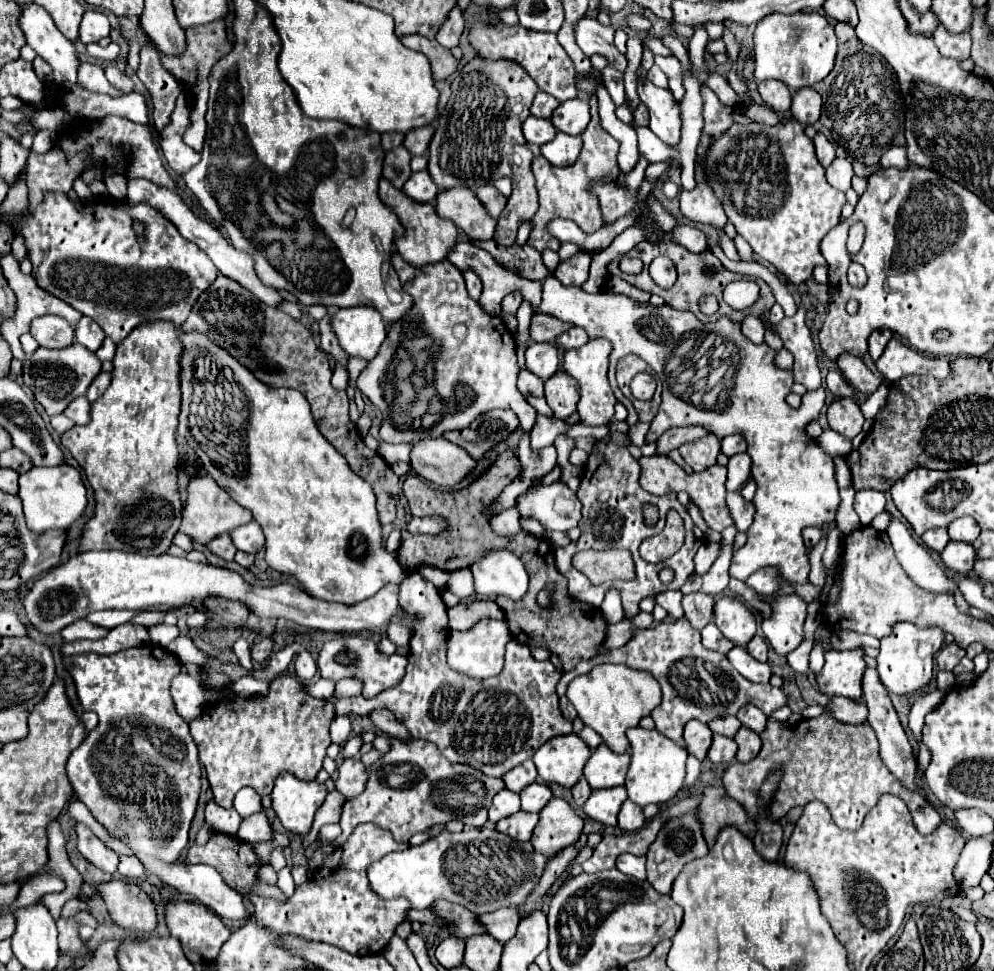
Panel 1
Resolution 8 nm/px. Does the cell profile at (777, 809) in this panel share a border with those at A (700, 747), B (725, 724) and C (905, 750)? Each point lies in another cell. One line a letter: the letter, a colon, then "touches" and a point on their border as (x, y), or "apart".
A: apart
B: apart
C: touches (885, 764)

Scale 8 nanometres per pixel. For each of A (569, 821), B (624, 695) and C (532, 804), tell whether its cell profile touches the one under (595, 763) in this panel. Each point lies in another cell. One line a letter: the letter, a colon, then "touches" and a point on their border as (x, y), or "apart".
A: apart
B: touches (613, 750)
C: apart

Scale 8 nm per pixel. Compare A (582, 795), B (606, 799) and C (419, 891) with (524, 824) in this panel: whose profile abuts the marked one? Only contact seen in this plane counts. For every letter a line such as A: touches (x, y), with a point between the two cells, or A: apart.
A: apart
B: apart
C: touches (509, 835)

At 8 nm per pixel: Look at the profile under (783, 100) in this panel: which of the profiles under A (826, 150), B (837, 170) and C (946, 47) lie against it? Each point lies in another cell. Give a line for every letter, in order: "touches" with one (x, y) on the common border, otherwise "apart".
A: apart
B: apart
C: apart

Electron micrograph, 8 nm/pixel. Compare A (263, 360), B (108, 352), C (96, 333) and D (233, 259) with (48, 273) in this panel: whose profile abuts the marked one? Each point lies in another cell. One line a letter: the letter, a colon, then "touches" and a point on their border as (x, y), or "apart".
A: touches (197, 300)
B: touches (112, 340)
C: touches (96, 323)
D: touches (182, 235)

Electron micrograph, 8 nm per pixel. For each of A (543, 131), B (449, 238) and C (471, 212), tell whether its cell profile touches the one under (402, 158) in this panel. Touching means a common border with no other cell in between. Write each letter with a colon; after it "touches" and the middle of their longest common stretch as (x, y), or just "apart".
A: apart
B: touches (391, 182)
C: apart

